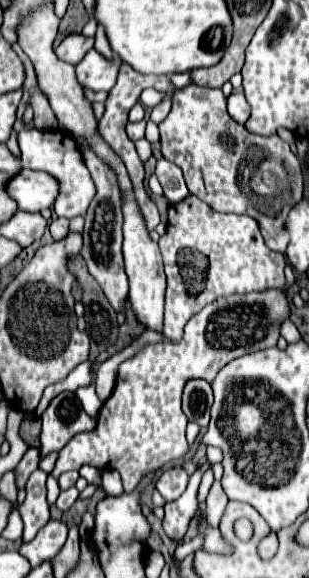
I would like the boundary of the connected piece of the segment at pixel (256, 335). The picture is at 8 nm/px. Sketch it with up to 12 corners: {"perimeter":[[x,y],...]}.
{"perimeter":[[286,293],[204,307],[180,343],[124,361],[98,425],[52,477],[92,465],[134,491],[188,453],[182,391],[274,347]]}

